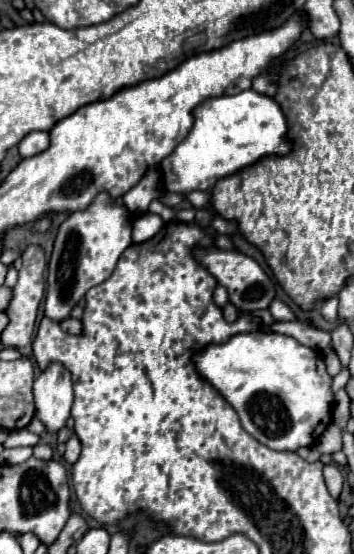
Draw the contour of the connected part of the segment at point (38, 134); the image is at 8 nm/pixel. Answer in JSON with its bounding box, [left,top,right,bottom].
[18,131,50,157]

